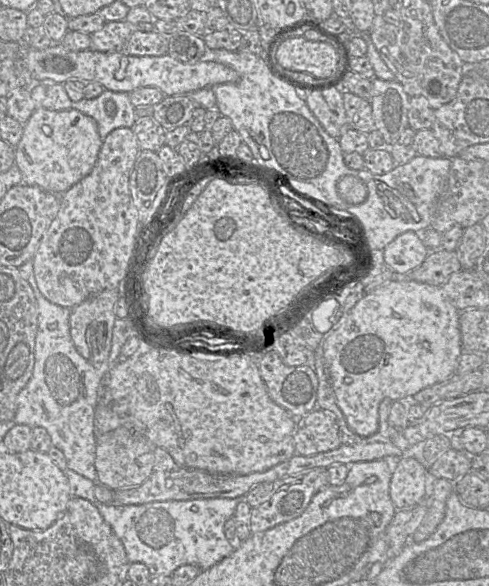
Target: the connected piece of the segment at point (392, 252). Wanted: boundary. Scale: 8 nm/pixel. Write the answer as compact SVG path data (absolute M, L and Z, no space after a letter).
M406 231L383 249L382 258L397 275L407 275L425 261L429 252L417 232Z

